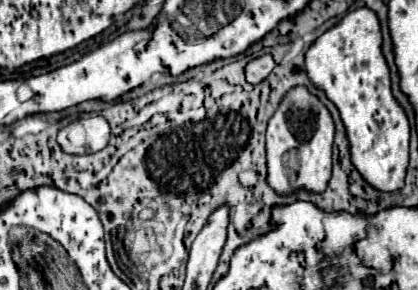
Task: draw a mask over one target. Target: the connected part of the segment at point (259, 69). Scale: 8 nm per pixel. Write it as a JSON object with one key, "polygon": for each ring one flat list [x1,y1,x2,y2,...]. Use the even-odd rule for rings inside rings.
{"polygon":[[262,54,262,56,258,56,246,64,246,80,250,84,258,84,272,72,274,66,276,66,274,58,270,54]]}

